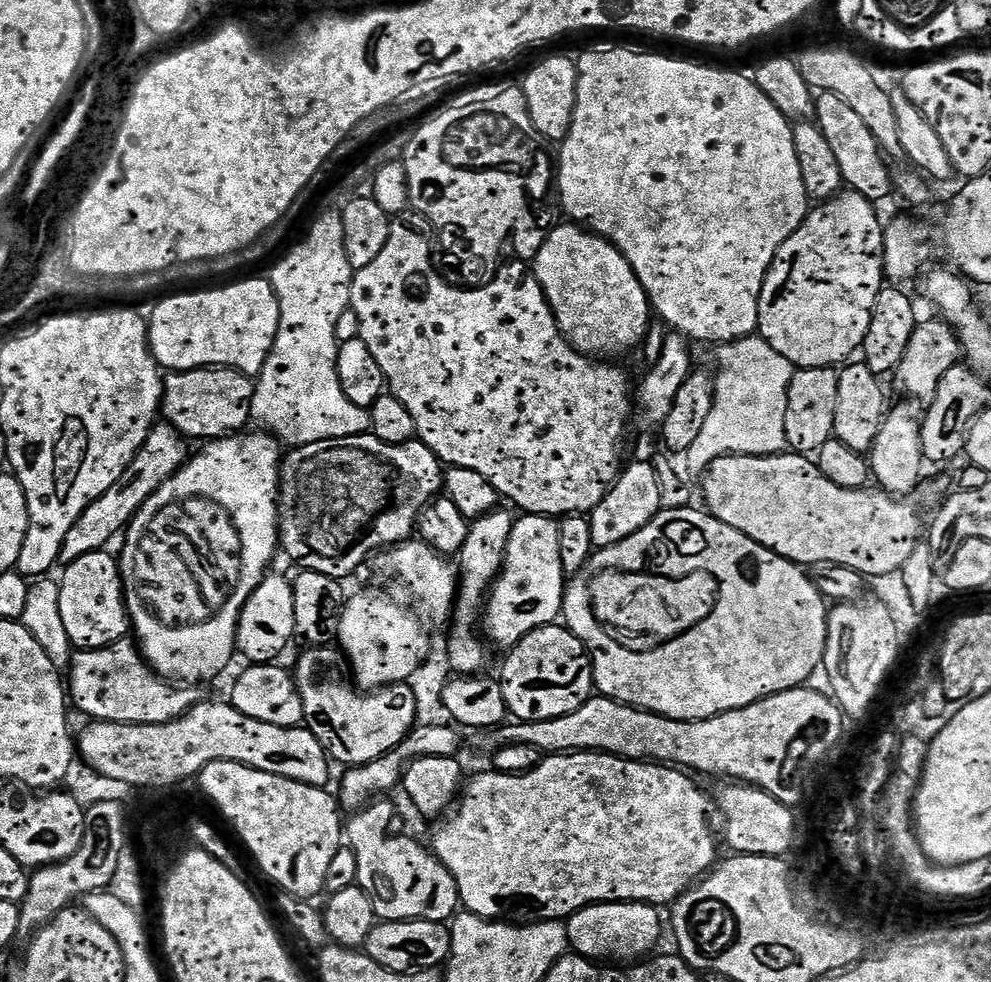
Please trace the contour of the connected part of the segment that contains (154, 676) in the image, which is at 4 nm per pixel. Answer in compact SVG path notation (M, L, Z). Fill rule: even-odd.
M125 638L114 642L105 648L85 648L73 651L72 663L66 672L66 692L70 704L86 715L92 716L93 721L105 720L115 724L165 724L174 722L187 714L195 704L201 703L202 696L196 686L181 686L165 677L160 676L140 651L137 641Z

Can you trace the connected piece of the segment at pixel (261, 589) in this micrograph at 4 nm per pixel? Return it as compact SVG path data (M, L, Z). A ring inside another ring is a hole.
M269 574L264 577L263 582L250 594L246 606L240 615L240 621L236 624L236 646L239 655L248 659L249 665L271 664L279 661L280 655L288 648L288 643L293 643L296 631L294 630L294 594L292 593L292 580L289 577L275 576Z

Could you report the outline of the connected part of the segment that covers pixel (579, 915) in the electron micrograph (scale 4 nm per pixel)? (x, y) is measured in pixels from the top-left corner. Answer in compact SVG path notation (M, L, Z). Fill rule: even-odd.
M635 902L589 904L566 921L571 951L593 962L639 961L647 957L653 951L651 948L660 940L660 916L656 912L659 911L651 904Z

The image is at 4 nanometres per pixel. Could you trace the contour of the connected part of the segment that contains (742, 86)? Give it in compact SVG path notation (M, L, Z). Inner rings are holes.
M600 48L597 52L584 52L576 60L579 74L576 86L574 114L570 130L565 134L558 152L558 171L554 180L560 184L560 204L569 221L575 222L608 240L630 262L638 282L648 295L651 311L669 329L683 333L689 341L705 340L719 346L732 340L751 336L759 329L758 302L762 286L782 242L802 226L808 217L810 201L806 185L802 183L802 166L798 166L798 153L794 151L793 125L758 90L751 75L731 72L728 68L711 68L708 64L695 64L692 60L675 60L672 56L659 56L656 52L635 52L632 48Z

